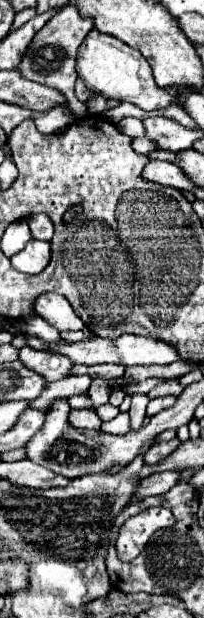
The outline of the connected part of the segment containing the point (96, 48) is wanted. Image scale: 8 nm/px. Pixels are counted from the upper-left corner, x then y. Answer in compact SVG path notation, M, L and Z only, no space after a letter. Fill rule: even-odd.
M92 29L84 43L80 45L78 51L78 61L76 61L76 71L78 77L84 81L84 85L94 91L100 93L108 99L118 99L118 101L128 101L144 111L156 111L156 109L164 109L172 103L182 105L182 97L186 97L186 93L178 93L178 89L162 89L156 85L150 63L142 57L140 51L132 49L130 45L126 45L124 41L112 37L112 35L104 35L96 29Z

